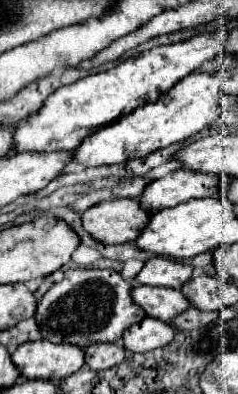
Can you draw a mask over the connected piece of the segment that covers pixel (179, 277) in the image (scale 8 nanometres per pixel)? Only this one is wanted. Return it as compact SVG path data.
M155 255L151 257L145 267L135 277L141 285L155 285L155 287L175 287L179 289L189 277L193 275L193 267L169 257Z

